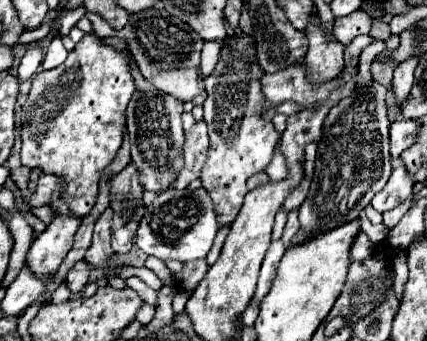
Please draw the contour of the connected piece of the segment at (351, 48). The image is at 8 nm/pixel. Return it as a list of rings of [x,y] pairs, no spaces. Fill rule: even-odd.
[[[359,35],[359,37],[355,37],[347,47],[345,47],[345,63],[355,63],[355,59],[359,57],[359,53],[367,47],[367,45],[371,45],[375,39],[371,37],[371,35]]]

